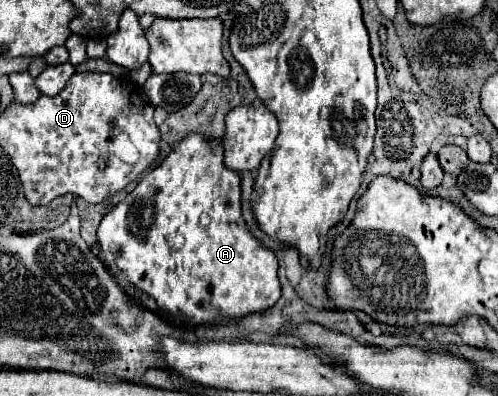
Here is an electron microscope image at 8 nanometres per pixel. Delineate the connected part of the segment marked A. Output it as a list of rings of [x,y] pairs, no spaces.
[[[195,132],[191,136],[185,136],[177,146],[173,146],[169,156],[155,170],[151,170],[135,186],[135,190],[129,192],[109,214],[103,216],[103,220],[101,220],[99,228],[97,228],[97,236],[99,236],[99,248],[101,248],[103,262],[107,264],[109,272],[113,276],[127,278],[139,290],[143,290],[149,296],[153,296],[155,302],[159,304],[159,308],[167,310],[173,316],[183,314],[191,324],[213,324],[215,318],[219,318],[219,316],[239,318],[239,316],[245,316],[249,312],[261,312],[265,308],[271,308],[279,300],[279,296],[281,296],[281,286],[279,286],[279,278],[277,278],[277,258],[275,258],[271,248],[263,246],[249,232],[249,228],[247,228],[247,224],[243,220],[243,212],[241,212],[241,178],[239,178],[239,174],[225,168],[221,142],[211,142],[211,140],[207,140],[207,136],[199,136]]]

